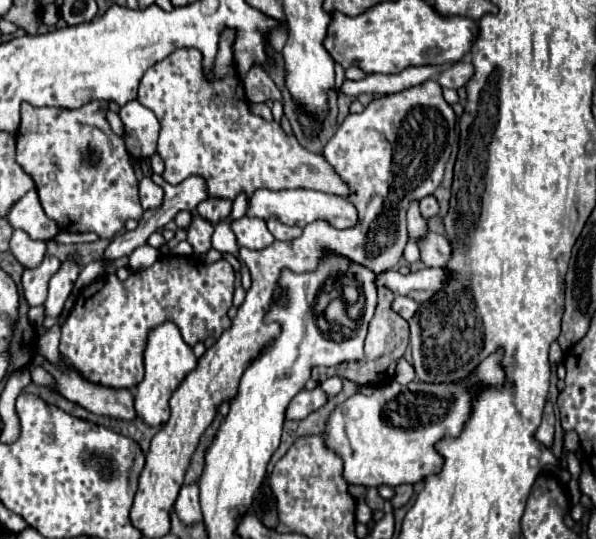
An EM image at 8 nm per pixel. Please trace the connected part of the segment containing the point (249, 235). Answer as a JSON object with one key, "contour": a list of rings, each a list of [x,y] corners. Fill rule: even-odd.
{"contour":[[[247,215],[233,221],[231,231],[237,237],[237,245],[247,249],[263,249],[275,241],[263,219],[255,219]]]}

